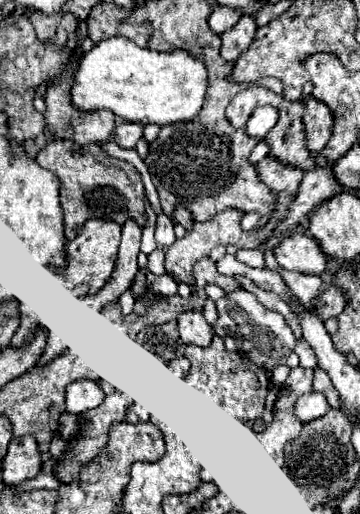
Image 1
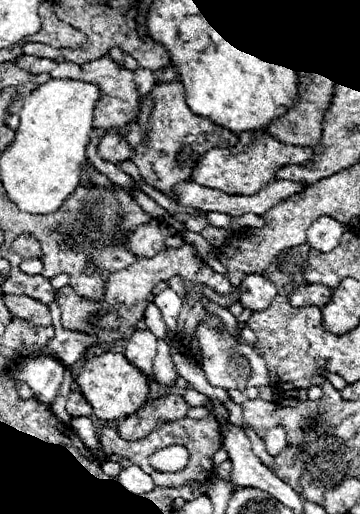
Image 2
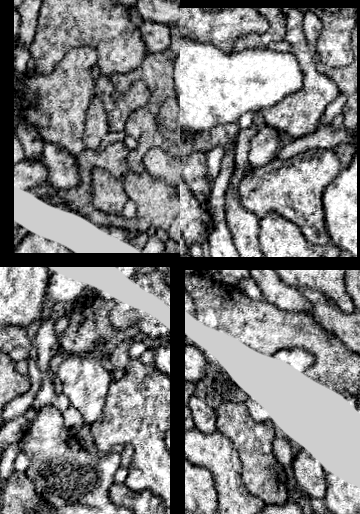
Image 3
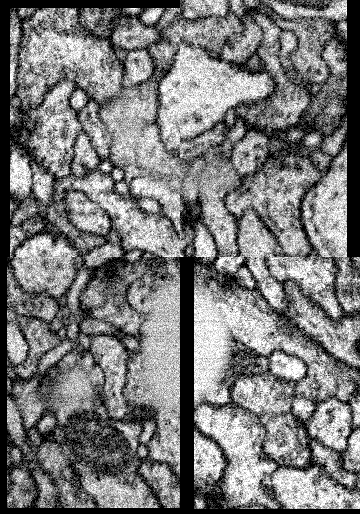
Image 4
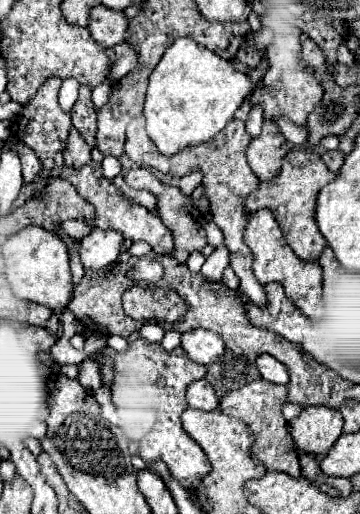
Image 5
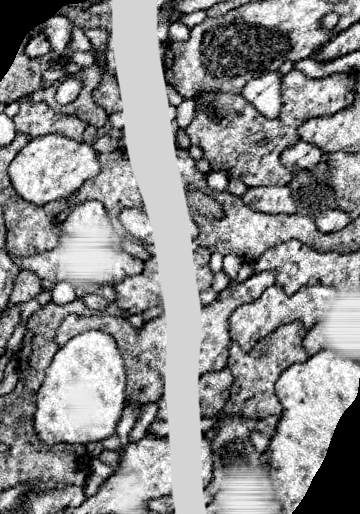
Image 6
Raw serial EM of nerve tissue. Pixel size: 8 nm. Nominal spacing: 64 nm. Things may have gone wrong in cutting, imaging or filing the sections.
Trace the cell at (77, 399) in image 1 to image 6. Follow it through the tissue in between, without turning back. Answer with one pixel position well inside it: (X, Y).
(331, 220)

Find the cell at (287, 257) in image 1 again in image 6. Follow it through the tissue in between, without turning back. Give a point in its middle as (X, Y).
(88, 221)

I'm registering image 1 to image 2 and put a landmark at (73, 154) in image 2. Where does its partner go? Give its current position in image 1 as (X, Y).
(143, 107)

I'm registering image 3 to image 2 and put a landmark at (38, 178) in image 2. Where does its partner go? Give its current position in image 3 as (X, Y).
(193, 90)

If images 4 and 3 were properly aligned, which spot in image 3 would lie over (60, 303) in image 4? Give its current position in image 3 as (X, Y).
(30, 340)

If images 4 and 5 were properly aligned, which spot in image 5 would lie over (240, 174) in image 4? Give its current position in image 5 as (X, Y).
(253, 175)

